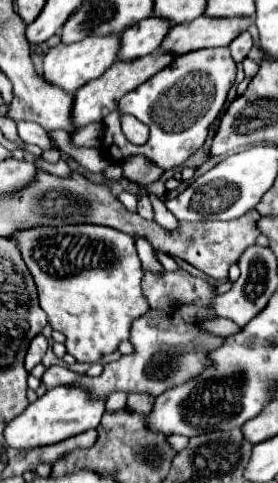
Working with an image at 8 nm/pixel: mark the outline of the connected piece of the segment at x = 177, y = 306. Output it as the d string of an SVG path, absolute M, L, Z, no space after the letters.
M145 270L141 288L149 304L149 310L131 324L131 344L135 348L133 354L121 356L117 362L105 364L103 374L97 378L79 376L65 366L51 366L43 374L41 382L45 382L47 388L59 384L81 384L87 390L91 390L97 398L105 398L113 390L147 392L151 396L159 396L165 390L181 386L189 378L201 374L205 366L211 364L209 354L223 344L221 336L213 336L207 330L199 328L199 322L213 318L213 314L209 314L209 306L215 298L215 286L211 286L203 278L187 274L185 270L165 270L163 274Z

